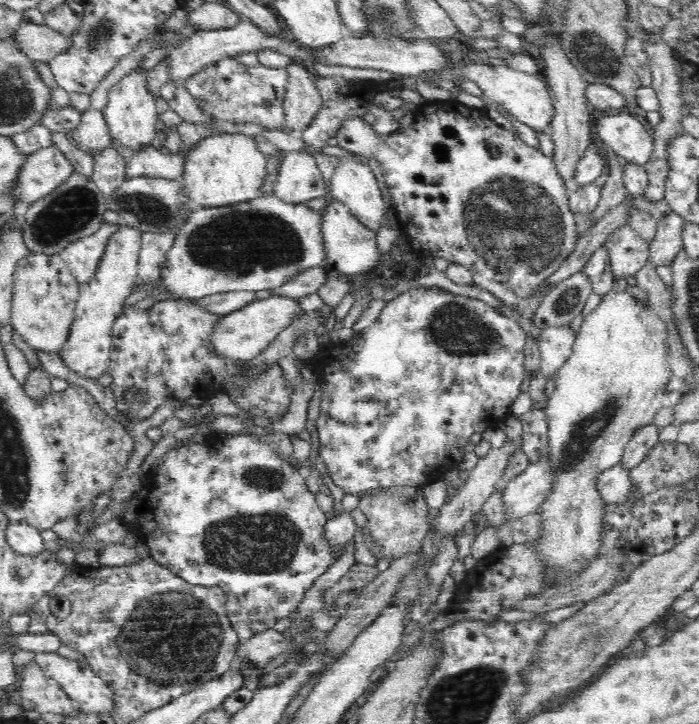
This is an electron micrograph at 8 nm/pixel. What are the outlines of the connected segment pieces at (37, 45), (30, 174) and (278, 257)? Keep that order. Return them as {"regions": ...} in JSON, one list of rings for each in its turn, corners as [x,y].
{"regions":[[[[26,20],[15,34],[17,34],[17,38],[20,38],[21,46],[24,46],[24,51],[30,55],[30,58],[47,64],[55,56],[69,51],[73,41],[72,37],[56,32],[48,24],[38,25],[29,23]]],[[[56,145],[32,152],[20,176],[22,197],[31,205],[62,186],[74,173],[72,162]]],[[[274,194],[219,207],[196,207],[168,251],[161,278],[181,298],[200,298],[216,292],[241,290],[255,293],[258,290],[278,288],[309,268],[326,266],[327,252],[322,223],[322,211],[312,210],[306,203],[284,202]]]]}

